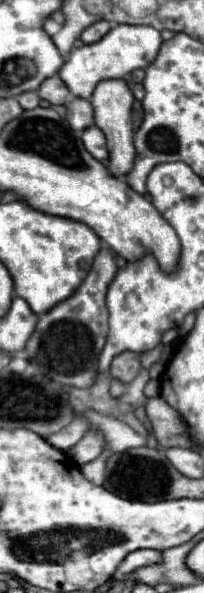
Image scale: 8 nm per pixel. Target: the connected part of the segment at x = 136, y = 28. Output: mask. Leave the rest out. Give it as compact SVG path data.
M117 25L111 29L103 39L91 45L83 45L71 51L63 65L63 73L59 71L59 77L65 81L69 91L77 97L89 99L97 87L97 83L107 79L123 79L135 69L145 69L153 59L157 57L157 51L161 49L161 33L147 25Z

